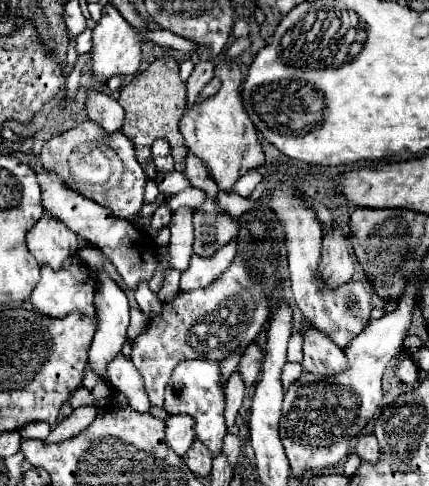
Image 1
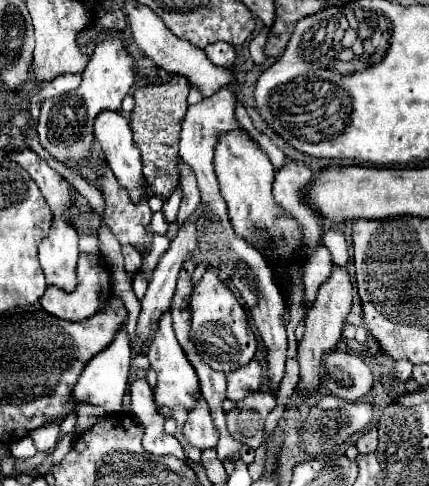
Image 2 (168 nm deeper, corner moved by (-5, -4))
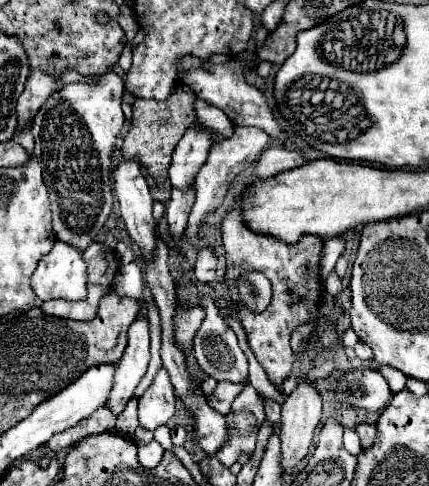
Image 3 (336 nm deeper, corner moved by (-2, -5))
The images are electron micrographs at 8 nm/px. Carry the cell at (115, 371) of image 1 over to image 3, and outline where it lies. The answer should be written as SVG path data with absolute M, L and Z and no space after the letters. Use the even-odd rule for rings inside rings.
M151 441L149 445L139 447L139 455L137 455L137 457L139 457L139 463L141 463L145 469L153 469L153 467L159 465L163 453L165 453L165 449L163 449L157 441Z

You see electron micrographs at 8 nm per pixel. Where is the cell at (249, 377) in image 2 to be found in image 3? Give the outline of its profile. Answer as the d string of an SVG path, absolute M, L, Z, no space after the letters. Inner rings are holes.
M221 381L221 383L217 383L217 387L213 389L213 393L207 397L207 403L209 403L209 407L213 407L215 411L227 415L233 399L241 393L241 389L243 389L243 385L239 385L239 383Z

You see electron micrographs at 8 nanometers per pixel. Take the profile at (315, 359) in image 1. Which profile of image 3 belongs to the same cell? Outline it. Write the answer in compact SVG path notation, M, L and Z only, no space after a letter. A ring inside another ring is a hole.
M353 371L339 381L337 401L379 413L389 407L391 389L379 371Z

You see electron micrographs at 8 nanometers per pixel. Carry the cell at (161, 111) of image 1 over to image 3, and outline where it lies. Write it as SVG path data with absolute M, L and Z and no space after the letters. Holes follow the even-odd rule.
M179 85L175 93L167 101L155 101L155 99L137 99L133 105L133 119L129 125L129 133L123 141L123 159L135 159L141 165L141 173L147 179L149 191L155 201L169 201L171 197L171 183L167 177L167 169L171 163L171 155L179 139L183 137L185 129L191 127L197 121L197 115L193 111L197 95L185 85Z

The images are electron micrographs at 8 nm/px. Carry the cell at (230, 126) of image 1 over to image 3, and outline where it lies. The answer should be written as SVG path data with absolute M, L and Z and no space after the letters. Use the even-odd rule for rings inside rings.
M241 197L235 199L233 209L225 215L221 223L223 231L223 247L225 247L225 257L227 257L227 267L225 267L225 281L231 293L231 301L239 305L239 315L241 315L241 325L247 335L247 345L253 351L255 359L259 365L265 369L269 381L275 385L277 391L281 391L283 379L291 373L295 355L289 347L291 333L303 325L315 319L315 333L317 341L323 345L323 349L333 349L337 345L337 329L335 323L323 315L319 315L319 299L323 295L321 287L321 277L319 277L319 259L321 259L321 249L323 249L323 239L321 237L301 237L297 245L287 245L283 241L277 241L267 235L257 235L251 229L245 227L241 221ZM249 271L259 271L267 275L267 279L273 285L273 301L263 313L253 313L241 305L241 297L237 295L237 279Z

